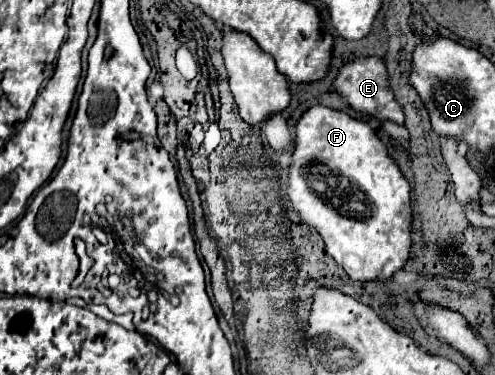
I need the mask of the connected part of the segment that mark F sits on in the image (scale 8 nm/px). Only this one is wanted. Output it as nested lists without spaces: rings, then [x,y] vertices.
[[[313,106],[311,110],[307,110],[297,126],[295,126],[295,132],[297,132],[297,140],[295,140],[295,152],[293,152],[293,164],[289,166],[289,200],[293,202],[297,214],[301,216],[303,222],[311,224],[317,228],[317,232],[321,234],[325,246],[327,246],[327,252],[335,258],[335,262],[347,272],[347,276],[351,280],[377,280],[377,282],[389,282],[393,278],[395,272],[403,270],[407,258],[409,258],[409,252],[411,252],[411,186],[407,182],[407,178],[401,174],[401,170],[397,168],[395,160],[389,156],[385,144],[377,138],[377,134],[371,130],[369,124],[361,122],[361,120],[355,120],[351,118],[349,114],[345,112],[337,112],[337,110],[331,110],[327,106]]]

